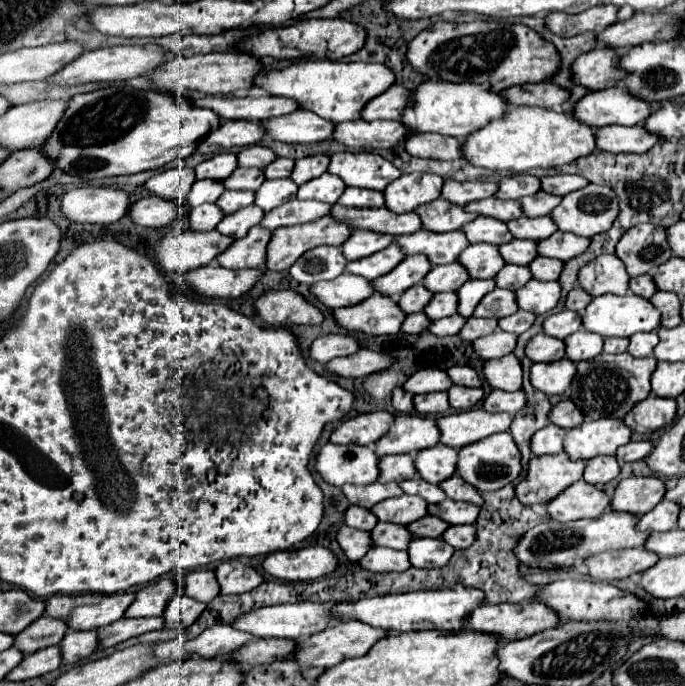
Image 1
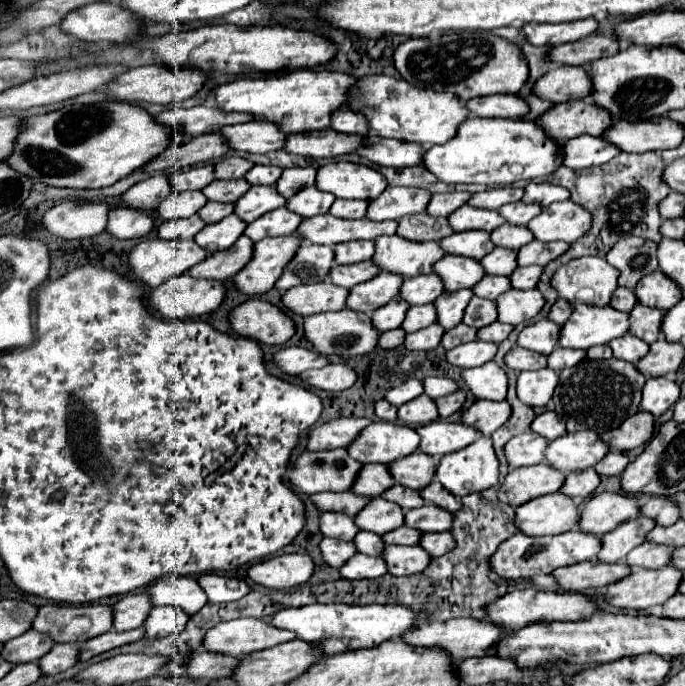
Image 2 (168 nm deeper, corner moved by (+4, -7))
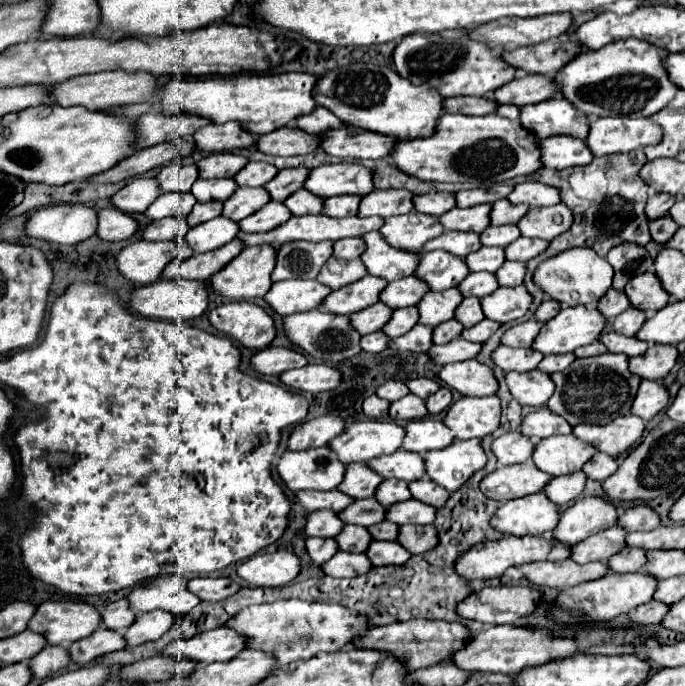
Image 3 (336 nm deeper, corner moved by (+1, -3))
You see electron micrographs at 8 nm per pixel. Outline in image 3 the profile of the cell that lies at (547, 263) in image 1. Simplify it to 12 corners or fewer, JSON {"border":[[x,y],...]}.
{"border":[[506,261],[496,271],[502,287],[522,285],[526,263]]}

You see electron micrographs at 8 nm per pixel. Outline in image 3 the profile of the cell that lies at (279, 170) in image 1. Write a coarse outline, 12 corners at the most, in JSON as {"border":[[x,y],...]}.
{"border":[[250,161],[234,181],[240,187],[262,187],[278,169]]}

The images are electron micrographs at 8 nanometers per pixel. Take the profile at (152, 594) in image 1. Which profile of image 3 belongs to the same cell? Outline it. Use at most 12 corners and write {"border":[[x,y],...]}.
{"border":[[124,597],[102,611],[108,629],[126,631],[136,621]]}

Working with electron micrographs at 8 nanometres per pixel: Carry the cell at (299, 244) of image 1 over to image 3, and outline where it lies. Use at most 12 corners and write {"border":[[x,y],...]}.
{"border":[[252,245],[212,275],[232,301],[262,299],[278,247]]}

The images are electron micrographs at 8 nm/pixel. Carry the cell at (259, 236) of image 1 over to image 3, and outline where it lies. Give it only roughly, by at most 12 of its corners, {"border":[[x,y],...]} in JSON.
{"border":[[242,239],[168,265],[164,277],[208,281],[244,249]]}

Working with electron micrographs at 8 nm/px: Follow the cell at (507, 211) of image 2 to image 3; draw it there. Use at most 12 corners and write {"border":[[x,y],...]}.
{"border":[[508,199],[492,205],[492,225],[516,223],[528,205],[514,205]]}

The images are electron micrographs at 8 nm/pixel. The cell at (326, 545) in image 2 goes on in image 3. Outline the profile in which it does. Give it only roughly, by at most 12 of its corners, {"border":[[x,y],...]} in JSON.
{"border":[[306,539],[312,561],[324,565],[340,551],[334,539]]}

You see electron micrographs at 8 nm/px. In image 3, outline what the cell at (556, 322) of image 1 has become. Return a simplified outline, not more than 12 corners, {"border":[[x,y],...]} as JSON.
{"border":[[528,319],[510,327],[502,345],[532,347],[544,323]]}

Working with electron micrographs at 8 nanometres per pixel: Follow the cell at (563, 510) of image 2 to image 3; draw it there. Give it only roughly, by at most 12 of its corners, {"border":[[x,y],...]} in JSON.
{"border":[[546,493],[506,501],[492,527],[506,535],[542,535],[560,521]]}

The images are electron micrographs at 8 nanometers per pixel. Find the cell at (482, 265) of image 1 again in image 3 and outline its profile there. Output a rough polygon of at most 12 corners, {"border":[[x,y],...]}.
{"border":[[448,251],[420,253],[432,291],[458,287],[470,269]]}

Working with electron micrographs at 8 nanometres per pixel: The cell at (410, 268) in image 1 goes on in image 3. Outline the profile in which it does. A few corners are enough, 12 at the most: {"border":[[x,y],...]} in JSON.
{"border":[[366,275],[324,299],[330,313],[352,315],[380,301],[384,283]]}

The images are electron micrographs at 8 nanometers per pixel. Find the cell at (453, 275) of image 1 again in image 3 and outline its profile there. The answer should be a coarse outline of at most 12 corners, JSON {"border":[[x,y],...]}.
{"border":[[410,277],[388,283],[380,299],[392,309],[418,305],[430,287]]}

